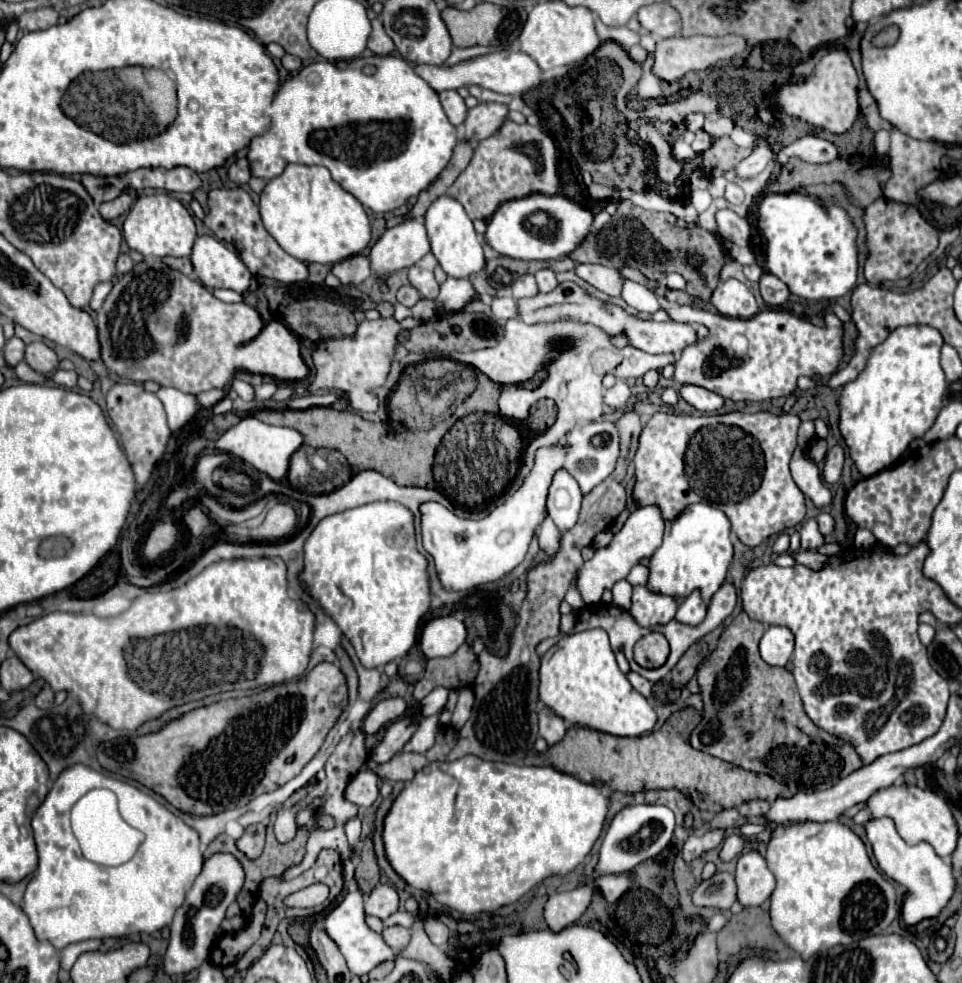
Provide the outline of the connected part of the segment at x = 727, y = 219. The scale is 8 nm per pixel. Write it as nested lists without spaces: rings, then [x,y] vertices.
[[[720,210],[716,214],[716,220],[718,220],[722,236],[726,236],[728,240],[732,240],[738,246],[748,246],[750,244],[752,224],[746,218],[740,218],[732,210]]]

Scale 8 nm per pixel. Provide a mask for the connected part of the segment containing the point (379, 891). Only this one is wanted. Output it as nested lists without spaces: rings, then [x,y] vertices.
[[[378,884],[366,902],[366,914],[372,914],[372,916],[378,916],[380,920],[386,920],[396,910],[398,910],[396,890],[392,886]]]

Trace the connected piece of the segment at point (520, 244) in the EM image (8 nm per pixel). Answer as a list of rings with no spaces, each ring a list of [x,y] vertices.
[[[564,196],[552,198],[520,198],[520,202],[504,202],[500,210],[490,218],[484,242],[502,256],[514,260],[558,260],[580,246],[588,236],[594,214],[574,204]]]

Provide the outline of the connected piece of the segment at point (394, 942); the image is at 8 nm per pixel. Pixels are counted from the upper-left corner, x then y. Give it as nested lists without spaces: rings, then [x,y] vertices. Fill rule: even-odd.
[[[390,926],[390,928],[384,928],[382,936],[384,936],[384,942],[390,948],[402,950],[408,944],[408,940],[410,940],[410,930],[402,928],[402,926]]]

